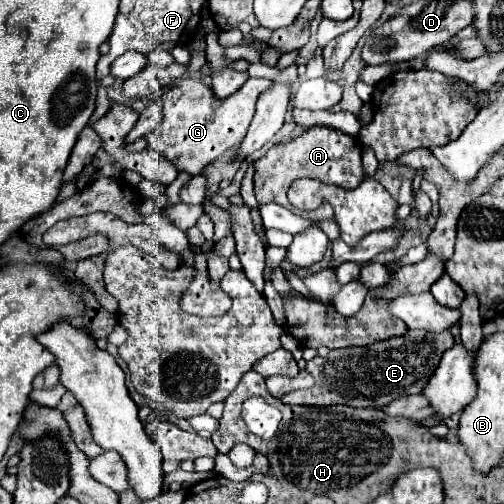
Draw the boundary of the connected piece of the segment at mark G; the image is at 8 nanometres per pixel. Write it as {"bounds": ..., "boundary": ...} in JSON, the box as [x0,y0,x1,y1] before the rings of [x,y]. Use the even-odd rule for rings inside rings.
{"bounds":[146,79,272,175],"boundary":[[[182,79],[176,87],[162,95],[164,117],[160,125],[146,135],[148,149],[170,159],[180,171],[190,175],[202,173],[220,155],[244,141],[252,123],[256,99],[260,91],[266,91],[270,85],[272,81],[268,79],[248,79],[236,93],[220,99],[200,79]],[[214,103],[218,103],[218,107],[214,107]]]}

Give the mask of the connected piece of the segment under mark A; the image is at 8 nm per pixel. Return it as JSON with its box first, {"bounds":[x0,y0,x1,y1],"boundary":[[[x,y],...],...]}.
{"bounds":[254,127,364,213],"boundary":[[[312,127],[288,143],[274,145],[272,149],[268,149],[264,157],[254,161],[254,193],[258,203],[278,203],[298,213],[298,209],[288,203],[286,191],[296,179],[302,177],[318,179],[320,183],[342,183],[350,189],[358,187],[364,179],[362,143],[352,135],[346,135],[330,127]]]}

